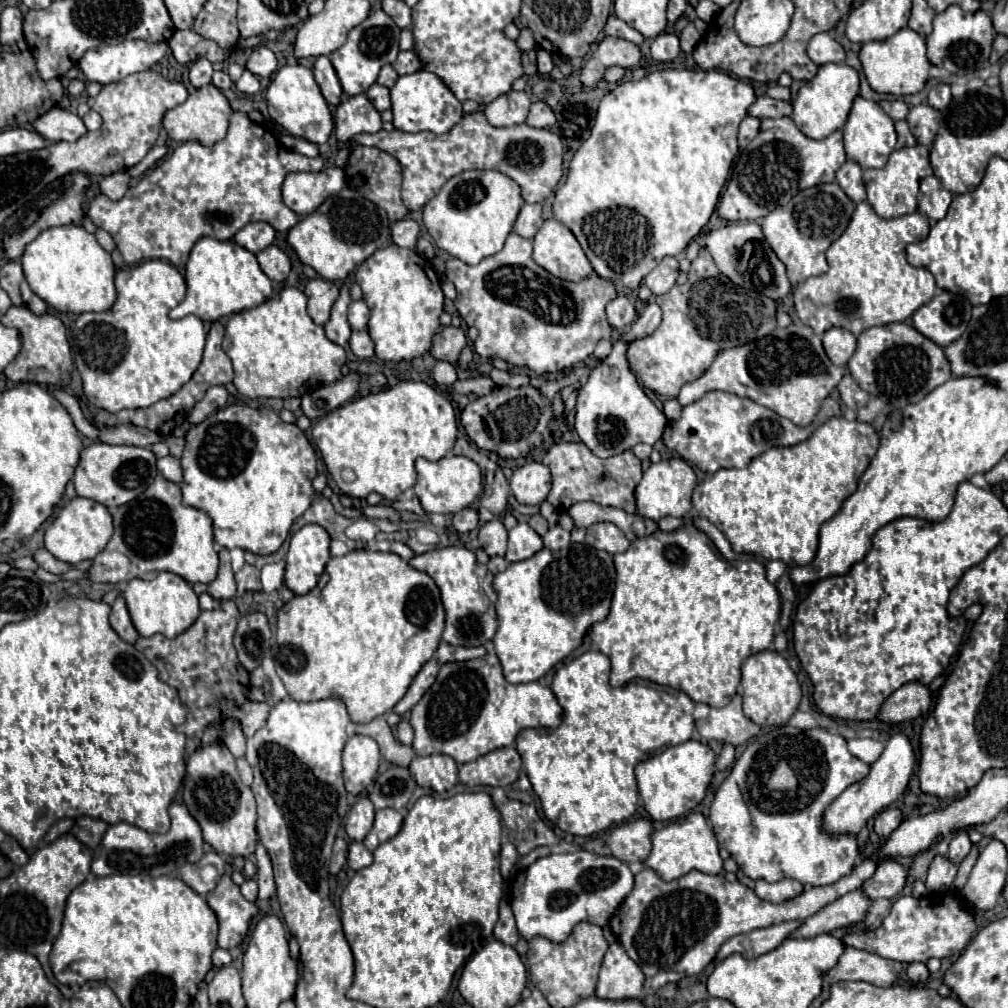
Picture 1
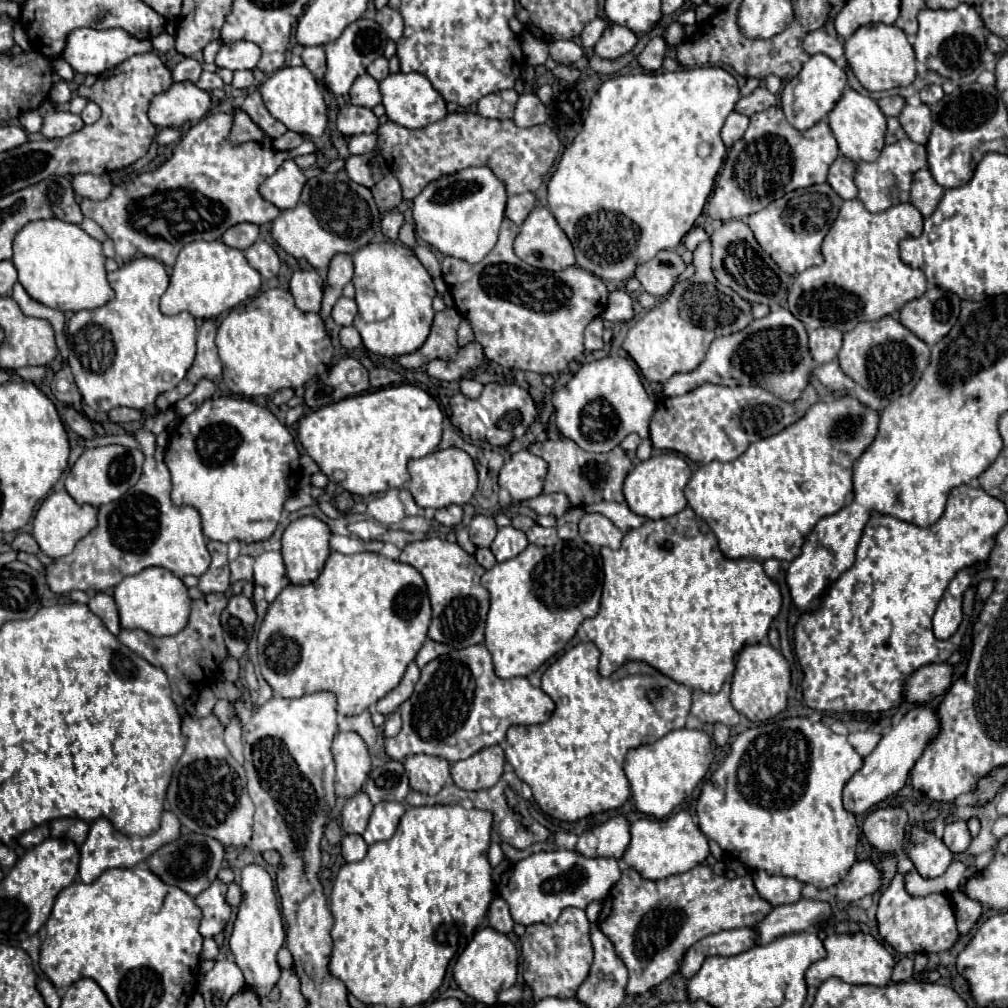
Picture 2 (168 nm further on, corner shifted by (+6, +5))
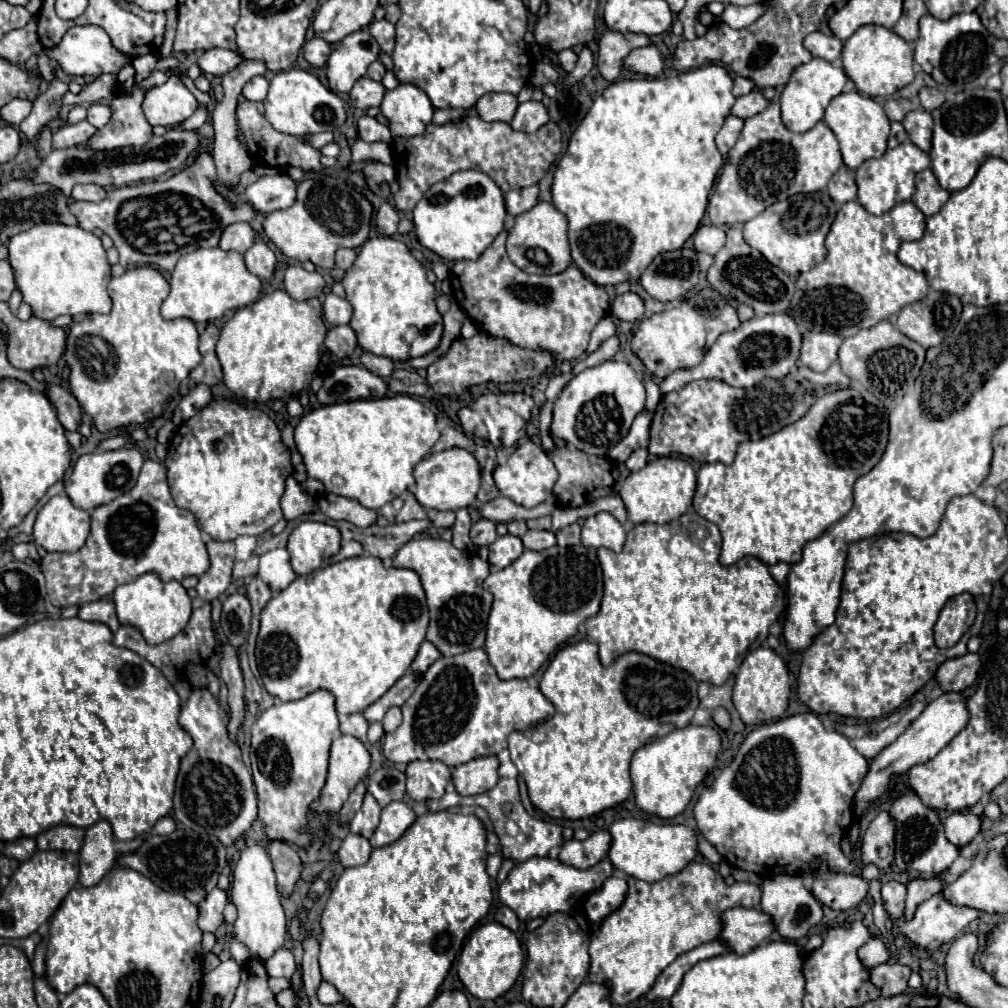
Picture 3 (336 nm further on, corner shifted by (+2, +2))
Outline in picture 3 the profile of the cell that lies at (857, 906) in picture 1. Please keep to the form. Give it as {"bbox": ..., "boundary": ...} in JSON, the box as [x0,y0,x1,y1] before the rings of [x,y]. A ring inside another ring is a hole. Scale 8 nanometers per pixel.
{"bbox":[719,908,773,956],"boundary":[[[729,908],[721,914],[721,934],[719,942],[727,946],[737,956],[747,954],[751,948],[759,946],[773,932],[771,918],[761,910],[753,908]]]}

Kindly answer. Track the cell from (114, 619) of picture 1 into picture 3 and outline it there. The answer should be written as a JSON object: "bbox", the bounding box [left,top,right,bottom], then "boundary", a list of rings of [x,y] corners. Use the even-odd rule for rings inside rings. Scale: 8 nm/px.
{"bbox":[77,600,119,632],"boundary":[[[97,600],[97,602],[85,604],[85,606],[79,608],[77,616],[81,620],[87,620],[87,622],[103,622],[111,628],[111,632],[117,632],[117,628],[119,628],[115,604],[111,600]]]}

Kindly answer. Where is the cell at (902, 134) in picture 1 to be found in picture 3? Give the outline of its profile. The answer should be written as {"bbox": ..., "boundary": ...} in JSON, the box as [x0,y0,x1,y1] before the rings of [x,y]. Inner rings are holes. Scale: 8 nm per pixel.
{"bbox":[889,122,907,148],"boundary":[[[891,122],[891,136],[889,136],[889,146],[895,148],[897,144],[905,142],[907,140],[907,132],[903,128],[901,122]]]}

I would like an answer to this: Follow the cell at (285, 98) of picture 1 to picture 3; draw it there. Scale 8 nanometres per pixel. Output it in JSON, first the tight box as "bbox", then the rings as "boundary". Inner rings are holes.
{"bbox":[263,68,347,136],"boundary":[[[291,68],[291,70],[277,72],[275,78],[271,80],[269,94],[263,100],[263,106],[265,106],[265,118],[269,120],[269,124],[277,132],[291,134],[291,136],[333,132],[347,118],[345,102],[335,92],[325,88],[315,74],[311,74],[307,70],[301,70],[301,68]]]}

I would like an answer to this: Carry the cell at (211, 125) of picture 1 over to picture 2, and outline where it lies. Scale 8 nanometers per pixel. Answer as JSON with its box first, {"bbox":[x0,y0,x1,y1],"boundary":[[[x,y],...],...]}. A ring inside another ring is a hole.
{"bbox":[149,83,211,127],"boundary":[[[173,83],[167,93],[155,95],[149,107],[149,121],[159,127],[183,127],[205,117],[211,107],[211,97],[197,85]]]}

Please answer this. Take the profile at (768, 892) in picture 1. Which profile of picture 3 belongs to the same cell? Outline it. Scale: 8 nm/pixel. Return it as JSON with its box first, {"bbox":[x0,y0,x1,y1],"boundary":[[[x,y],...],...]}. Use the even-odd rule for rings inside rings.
{"bbox":[761,876,823,942],"boundary":[[[773,876],[763,882],[763,896],[761,896],[761,910],[771,916],[775,930],[781,938],[797,942],[809,934],[813,926],[817,926],[823,918],[821,904],[811,896],[811,892],[803,886],[801,876]]]}

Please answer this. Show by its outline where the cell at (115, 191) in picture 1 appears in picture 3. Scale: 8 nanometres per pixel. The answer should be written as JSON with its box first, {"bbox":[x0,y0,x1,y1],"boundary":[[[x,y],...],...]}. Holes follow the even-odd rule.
{"bbox":[71,184,105,202],"boundary":[[[77,184],[71,192],[73,200],[87,200],[87,202],[99,202],[103,200],[105,190],[99,188],[97,184]]]}

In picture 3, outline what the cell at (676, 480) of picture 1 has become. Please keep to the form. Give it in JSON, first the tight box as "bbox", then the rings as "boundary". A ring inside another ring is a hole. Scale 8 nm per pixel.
{"bbox":[619,455,695,524],"boundary":[[[679,455],[663,456],[651,460],[643,470],[631,472],[619,486],[619,496],[625,502],[627,518],[635,524],[655,522],[667,524],[683,516],[695,494],[695,470],[691,462]]]}

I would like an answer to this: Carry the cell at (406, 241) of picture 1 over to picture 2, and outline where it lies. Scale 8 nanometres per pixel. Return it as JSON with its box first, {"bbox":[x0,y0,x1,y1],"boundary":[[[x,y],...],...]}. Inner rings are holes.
{"bbox":[381,211,403,241],"boundary":[[[389,211],[383,215],[383,221],[381,221],[381,231],[385,237],[389,237],[391,241],[397,241],[399,237],[399,229],[403,225],[403,215],[399,211]]]}

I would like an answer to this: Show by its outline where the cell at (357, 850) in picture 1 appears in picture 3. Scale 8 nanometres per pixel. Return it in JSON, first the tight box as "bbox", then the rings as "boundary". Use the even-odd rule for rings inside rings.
{"bbox":[339,834,373,868],"boundary":[[[347,834],[347,838],[343,840],[341,848],[339,848],[339,862],[349,868],[349,866],[361,866],[369,860],[373,846],[369,844],[367,838],[359,836],[359,834]]]}

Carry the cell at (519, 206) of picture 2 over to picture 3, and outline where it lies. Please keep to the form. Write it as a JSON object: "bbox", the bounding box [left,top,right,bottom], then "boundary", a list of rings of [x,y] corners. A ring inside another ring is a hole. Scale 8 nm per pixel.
{"bbox":[505,186,537,216],"boundary":[[[527,186],[521,190],[509,190],[505,192],[505,208],[511,216],[519,216],[519,212],[527,212],[537,204],[537,186]]]}

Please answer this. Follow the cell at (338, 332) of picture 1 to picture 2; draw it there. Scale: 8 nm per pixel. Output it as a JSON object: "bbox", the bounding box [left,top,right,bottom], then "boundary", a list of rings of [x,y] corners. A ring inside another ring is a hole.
{"bbox":[319,253,353,319],"boundary":[[[339,253],[339,257],[331,259],[329,265],[329,277],[327,277],[327,285],[325,285],[325,297],[323,297],[323,307],[319,311],[319,315],[323,319],[331,317],[331,309],[337,303],[337,299],[343,295],[343,287],[345,283],[349,283],[353,277],[353,261],[351,255],[343,255]]]}

